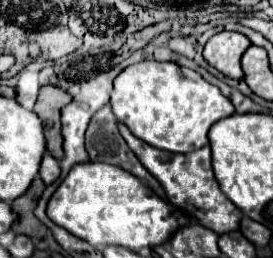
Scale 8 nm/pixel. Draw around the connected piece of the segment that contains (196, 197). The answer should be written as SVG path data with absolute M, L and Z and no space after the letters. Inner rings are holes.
M118 123L118 129L120 129L120 135L126 139L128 147L134 151L134 155L140 159L140 163L160 181L160 185L164 187L166 191L166 197L172 205L184 209L184 211L190 211L194 215L194 209L196 209L196 219L204 225L204 227L210 227L214 231L218 231L218 235L222 233L228 233L228 231L236 231L238 229L238 223L242 219L242 211L234 207L234 203L220 191L218 187L218 181L214 179L214 173L212 173L212 165L210 165L210 147L202 147L202 149L196 149L192 153L184 153L184 155L172 155L172 153L166 153L166 151L160 151L160 149L154 149L152 145L140 141L138 137L134 137L130 133L130 129L124 125L124 123Z

